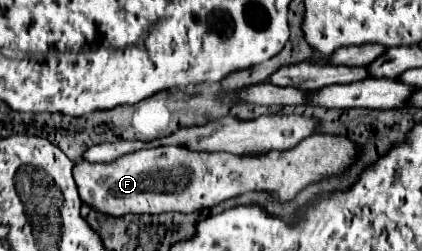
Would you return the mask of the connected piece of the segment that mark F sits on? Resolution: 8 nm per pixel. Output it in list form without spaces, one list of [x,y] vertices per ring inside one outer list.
[[[316,133],[302,139],[288,151],[258,157],[198,153],[182,147],[142,149],[120,157],[114,163],[80,161],[74,165],[74,179],[84,203],[94,205],[102,213],[110,213],[114,217],[126,213],[194,213],[202,207],[214,207],[218,201],[242,195],[246,191],[274,191],[280,201],[288,201],[322,175],[340,173],[354,161],[354,157],[356,149],[350,141],[338,141],[338,137]]]

